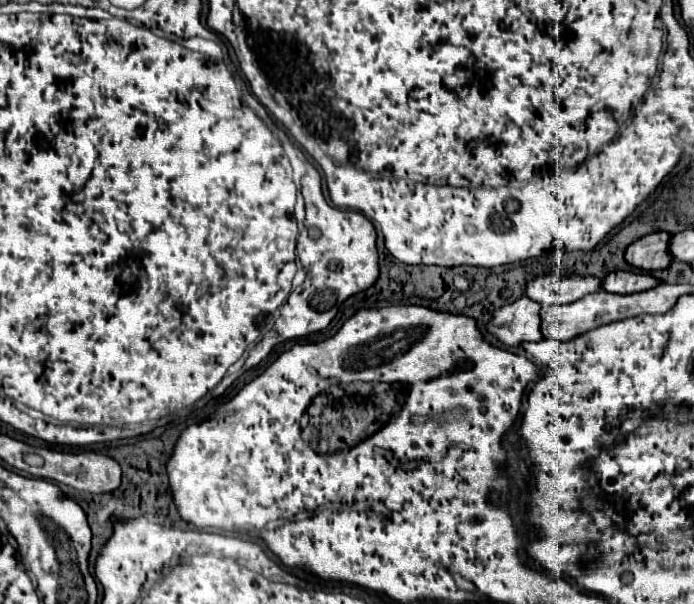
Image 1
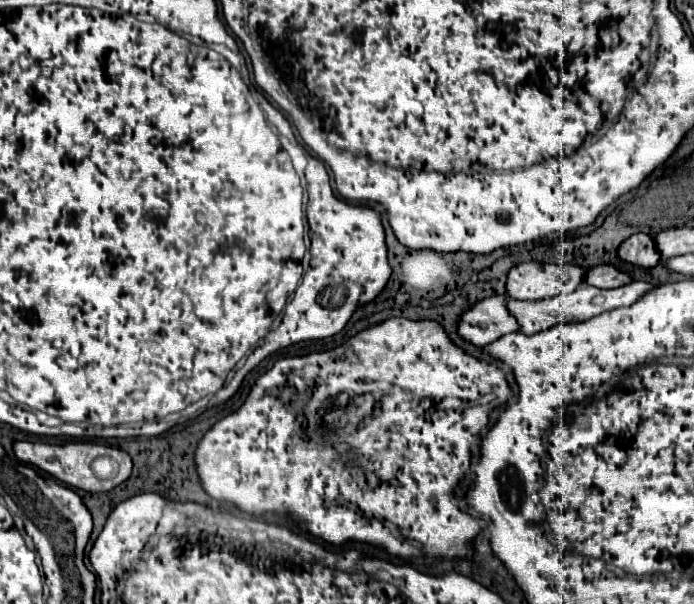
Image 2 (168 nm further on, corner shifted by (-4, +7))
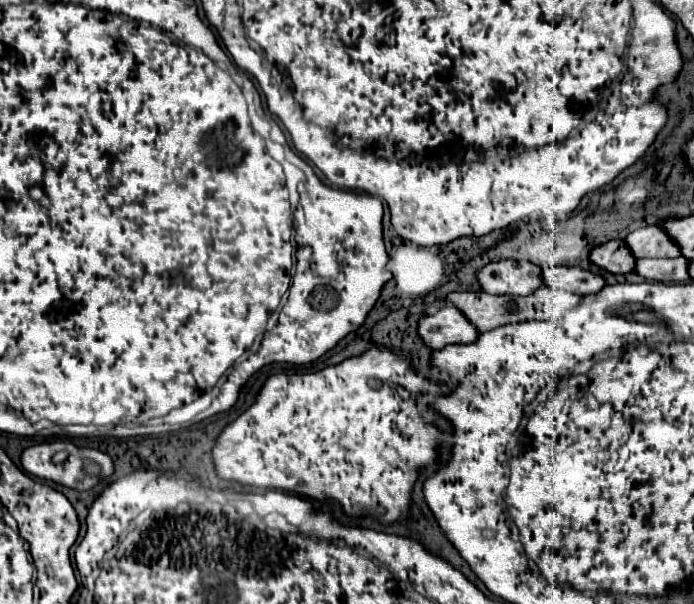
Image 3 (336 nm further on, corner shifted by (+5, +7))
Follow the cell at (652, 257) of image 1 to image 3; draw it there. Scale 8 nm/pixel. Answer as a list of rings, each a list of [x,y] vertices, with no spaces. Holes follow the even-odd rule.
[[[609,240],[591,252],[591,260],[607,272],[629,274],[635,270],[635,258],[623,240]]]

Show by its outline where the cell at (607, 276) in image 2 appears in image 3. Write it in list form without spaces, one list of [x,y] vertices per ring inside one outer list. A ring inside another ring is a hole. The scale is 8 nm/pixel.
[[[549,266],[545,268],[545,284],[559,290],[569,290],[581,296],[597,294],[605,288],[605,280],[599,274],[583,270],[579,266],[565,268],[565,266]]]

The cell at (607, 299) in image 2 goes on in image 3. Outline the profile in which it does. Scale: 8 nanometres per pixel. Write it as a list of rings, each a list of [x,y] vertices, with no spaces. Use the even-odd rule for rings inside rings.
[[[551,286],[537,288],[531,296],[493,296],[485,292],[455,292],[449,294],[449,302],[453,302],[477,328],[479,332],[489,332],[505,324],[529,322],[529,320],[557,320],[563,318],[583,296],[565,290],[553,290]]]

